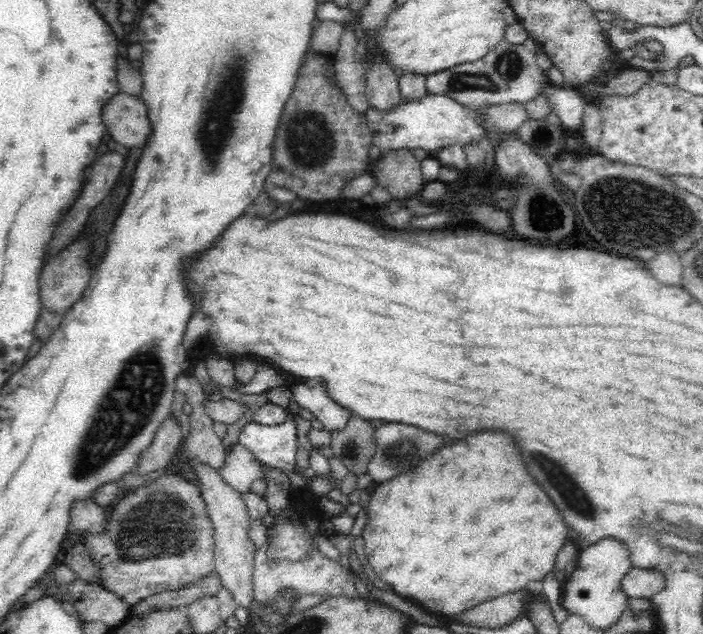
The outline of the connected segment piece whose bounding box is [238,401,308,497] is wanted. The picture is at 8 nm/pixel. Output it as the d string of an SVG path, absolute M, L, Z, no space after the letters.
M291 401L288 408L289 410L286 411L286 420L284 420L282 424L264 426L263 424L258 424L254 421L245 424L239 434L238 443L252 452L252 455L265 466L281 470L285 475L288 475L288 478L291 480L292 494L297 497L303 493L307 493L308 489L305 479L294 473L294 462L296 462L297 453L296 450L298 450L294 419L297 415L299 415L301 409L296 401Z

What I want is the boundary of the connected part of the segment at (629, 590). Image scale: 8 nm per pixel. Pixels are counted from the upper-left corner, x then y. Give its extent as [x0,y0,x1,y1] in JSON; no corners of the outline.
[621,567,664,600]

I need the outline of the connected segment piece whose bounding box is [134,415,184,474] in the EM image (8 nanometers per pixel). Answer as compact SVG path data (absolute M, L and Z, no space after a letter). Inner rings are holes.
M170 415L156 429L151 445L142 451L134 471L138 474L148 474L163 469L170 464L176 450L183 445L183 441L180 425L173 415Z

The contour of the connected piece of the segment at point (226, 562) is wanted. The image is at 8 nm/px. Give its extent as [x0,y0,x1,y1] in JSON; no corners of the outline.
[189,459,255,608]

